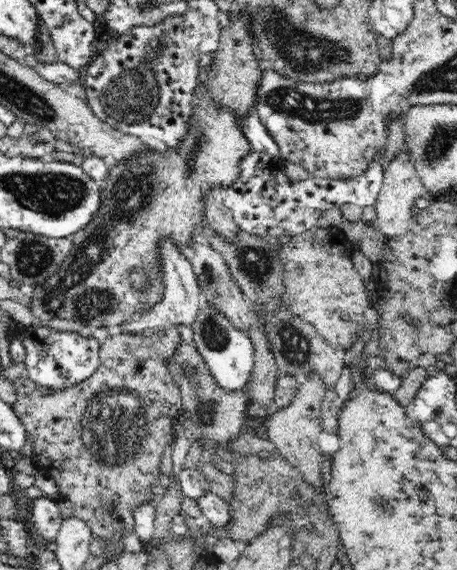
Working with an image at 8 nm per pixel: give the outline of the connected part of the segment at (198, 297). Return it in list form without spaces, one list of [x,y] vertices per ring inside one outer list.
[[[164,244],[161,246],[163,257],[163,272],[164,279],[167,282],[166,292],[164,292],[164,300],[159,304],[154,305],[148,311],[140,314],[135,320],[125,322],[120,326],[117,331],[129,334],[143,334],[145,331],[158,331],[165,327],[185,326],[192,328],[198,322],[198,314],[203,307],[202,295],[199,286],[197,285],[196,275],[192,271],[190,263],[186,260],[185,256],[178,251],[174,244]]]

